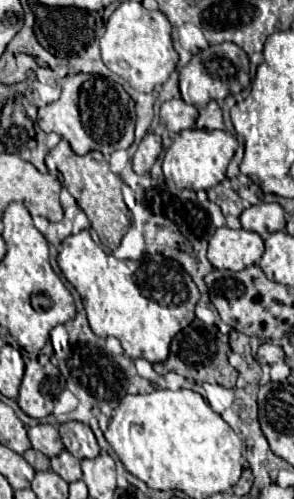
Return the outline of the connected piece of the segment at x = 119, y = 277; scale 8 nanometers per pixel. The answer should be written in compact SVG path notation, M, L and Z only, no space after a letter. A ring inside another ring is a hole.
M83 230L79 234L73 234L61 242L57 264L63 272L63 276L73 284L73 288L81 294L83 306L87 312L87 320L91 330L101 336L115 336L125 354L129 358L145 358L151 364L167 360L171 338L185 326L191 324L195 318L195 304L199 300L199 290L193 284L191 276L183 270L183 266L175 260L165 260L161 254L145 254L143 260L117 260L113 254L107 254L101 246L97 246L89 234L89 230Z

